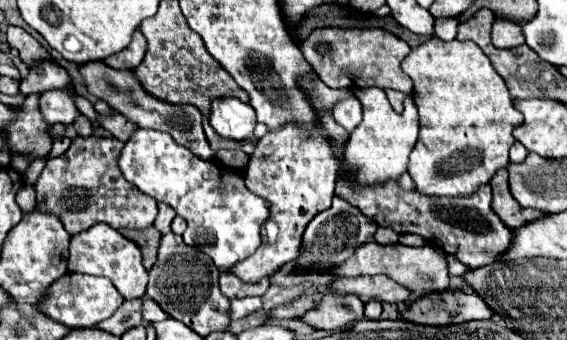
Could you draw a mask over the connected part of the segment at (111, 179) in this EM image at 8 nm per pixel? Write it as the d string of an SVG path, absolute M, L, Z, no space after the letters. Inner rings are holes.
M113 136L73 138L69 150L63 156L47 160L39 180L35 182L35 208L43 214L57 216L71 236L99 222L105 222L115 230L141 230L151 226L157 216L157 200L151 200L147 194L139 192L139 188L123 178L117 166L119 148L123 148L123 142Z

